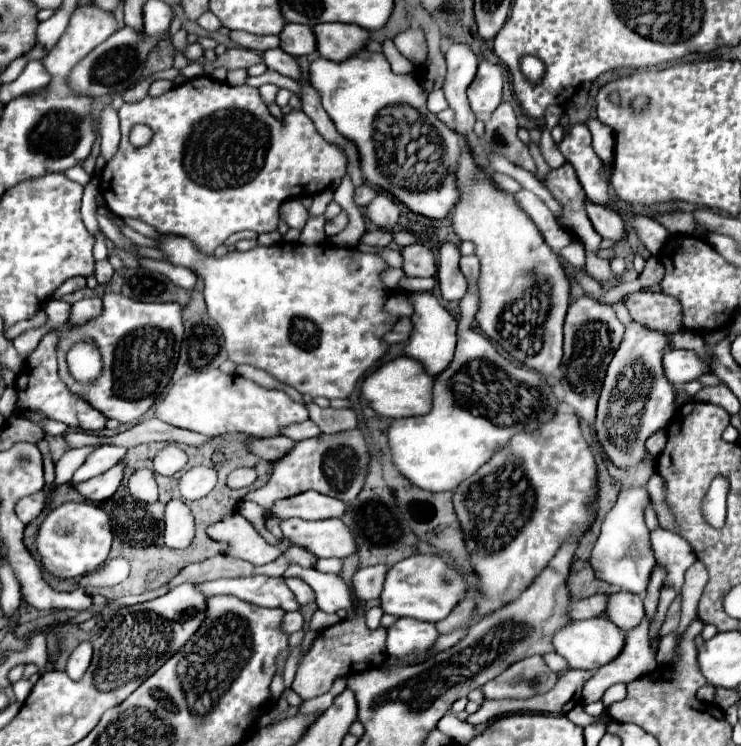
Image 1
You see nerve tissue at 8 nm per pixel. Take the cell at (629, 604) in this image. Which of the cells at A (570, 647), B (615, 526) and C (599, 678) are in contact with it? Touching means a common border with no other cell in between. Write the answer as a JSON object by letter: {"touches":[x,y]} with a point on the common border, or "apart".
{"A":{"touches":[615,623]},"B":{"touches":[631,592]},"C":{"touches":[636,625]}}

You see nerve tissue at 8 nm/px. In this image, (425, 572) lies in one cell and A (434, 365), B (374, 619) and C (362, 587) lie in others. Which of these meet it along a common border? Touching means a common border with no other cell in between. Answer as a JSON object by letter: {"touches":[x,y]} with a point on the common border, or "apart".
{"A":"apart","B":{"touches":[381,606]},"C":{"touches":[383,583]}}

